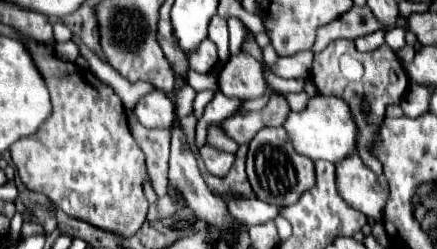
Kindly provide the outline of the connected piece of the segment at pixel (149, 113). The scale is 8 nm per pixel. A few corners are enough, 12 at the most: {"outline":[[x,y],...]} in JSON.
{"outline":[[156,90],[140,98],[134,114],[146,128],[170,128],[174,104]]}

